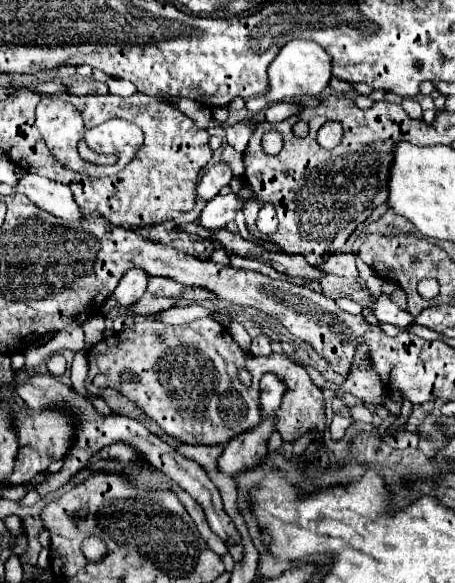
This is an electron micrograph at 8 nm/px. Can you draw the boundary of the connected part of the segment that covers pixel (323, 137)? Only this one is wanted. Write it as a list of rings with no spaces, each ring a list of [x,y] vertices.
[[[326,122],[318,132],[318,144],[322,148],[338,146],[340,138],[342,138],[342,126],[338,122]]]

